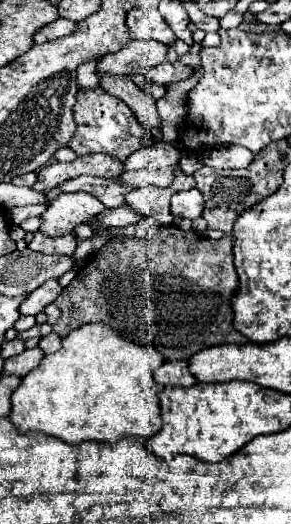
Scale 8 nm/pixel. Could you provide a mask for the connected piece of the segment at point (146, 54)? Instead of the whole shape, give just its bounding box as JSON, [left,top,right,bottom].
[96,40,168,74]

